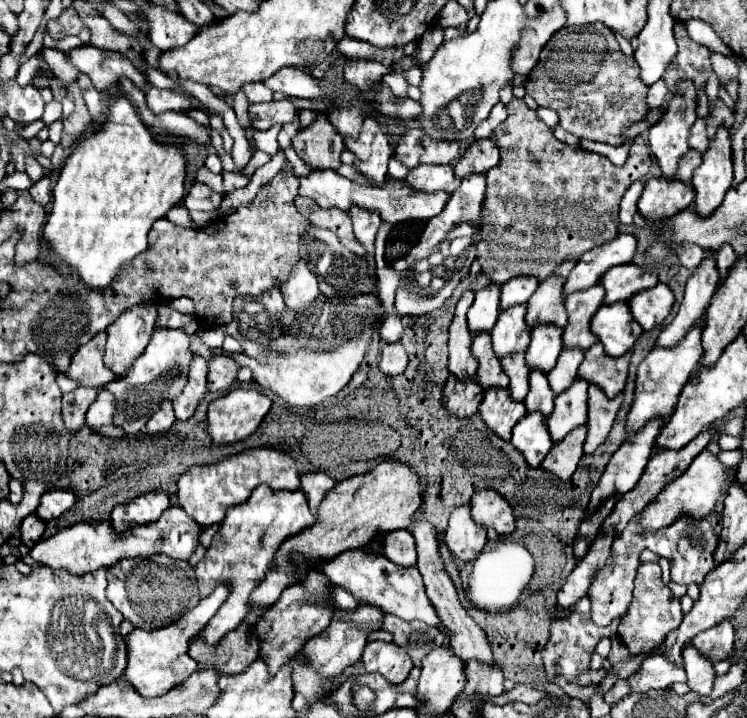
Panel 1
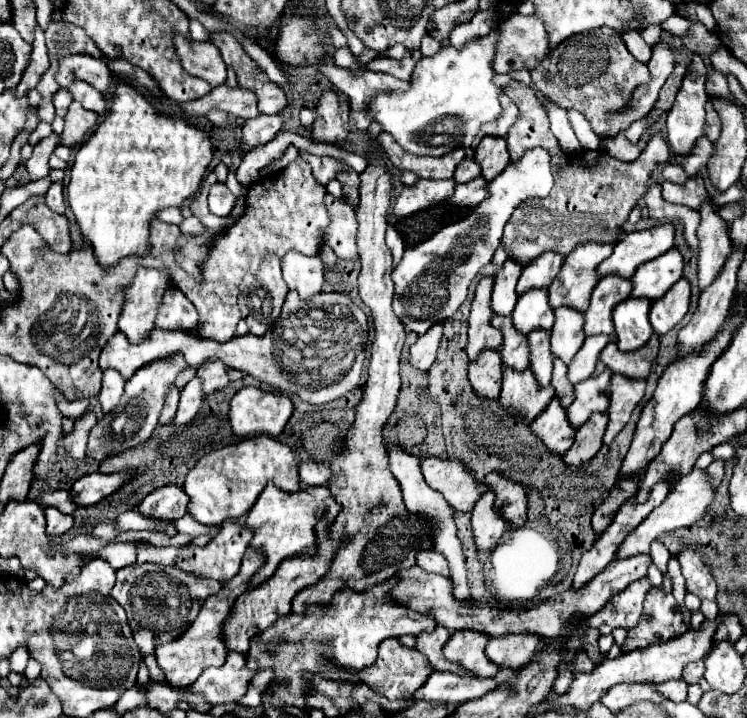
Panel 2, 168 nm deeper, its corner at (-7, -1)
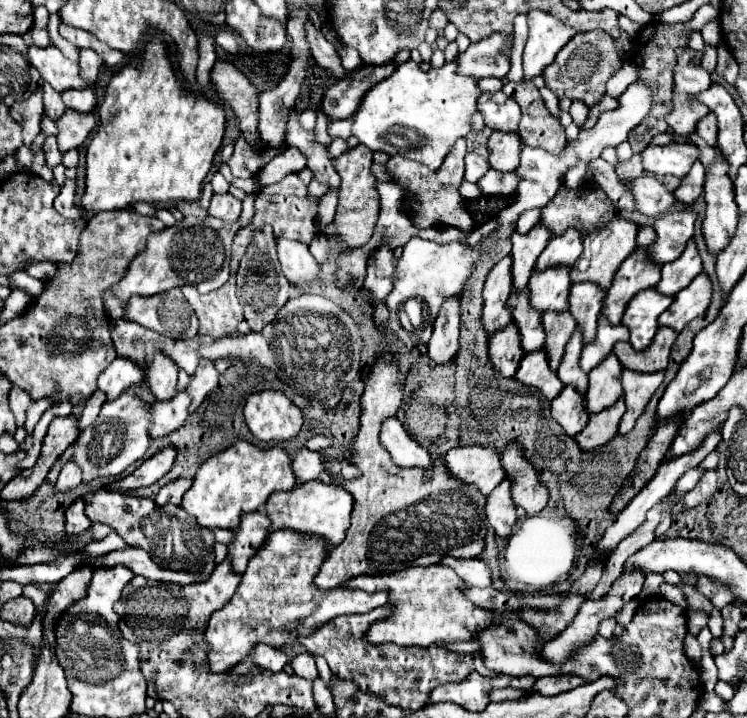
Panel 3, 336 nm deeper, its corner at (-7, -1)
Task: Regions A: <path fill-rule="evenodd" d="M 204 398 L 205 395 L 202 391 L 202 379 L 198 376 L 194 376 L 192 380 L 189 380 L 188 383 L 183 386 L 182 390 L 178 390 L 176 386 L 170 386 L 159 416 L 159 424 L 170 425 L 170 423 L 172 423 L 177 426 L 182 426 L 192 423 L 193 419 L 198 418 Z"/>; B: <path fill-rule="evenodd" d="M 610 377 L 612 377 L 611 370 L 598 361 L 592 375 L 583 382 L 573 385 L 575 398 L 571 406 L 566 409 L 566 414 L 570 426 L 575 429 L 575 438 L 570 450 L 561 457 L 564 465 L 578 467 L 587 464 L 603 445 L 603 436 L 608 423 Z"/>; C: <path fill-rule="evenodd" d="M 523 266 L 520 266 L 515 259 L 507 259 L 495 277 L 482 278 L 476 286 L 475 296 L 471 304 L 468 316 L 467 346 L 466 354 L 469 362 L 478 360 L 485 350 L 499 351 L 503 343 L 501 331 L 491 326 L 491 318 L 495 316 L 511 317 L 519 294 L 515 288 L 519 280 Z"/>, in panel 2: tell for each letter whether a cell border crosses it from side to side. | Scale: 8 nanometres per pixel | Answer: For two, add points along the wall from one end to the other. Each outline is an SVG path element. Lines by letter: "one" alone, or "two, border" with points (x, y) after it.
A: two, border (179, 390), (177, 410), (171, 422)
B: two, border (606, 413), (595, 412), (575, 429)
C: two, border (494, 277), (489, 300), (489, 306), (493, 314)

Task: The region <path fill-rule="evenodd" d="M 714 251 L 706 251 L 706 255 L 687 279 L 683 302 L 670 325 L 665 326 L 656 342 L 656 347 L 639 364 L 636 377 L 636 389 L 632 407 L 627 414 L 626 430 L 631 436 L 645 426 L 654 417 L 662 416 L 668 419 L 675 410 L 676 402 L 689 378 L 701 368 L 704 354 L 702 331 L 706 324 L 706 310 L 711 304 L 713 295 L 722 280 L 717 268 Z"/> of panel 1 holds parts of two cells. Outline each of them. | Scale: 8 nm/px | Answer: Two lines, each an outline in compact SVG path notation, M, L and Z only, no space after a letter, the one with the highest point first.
M706 251L706 255L687 279L683 302L670 325L665 326L658 337L656 346L674 347L694 323L706 314L713 295L722 280L717 268L714 251Z
M701 316L674 347L656 346L639 364L636 377L636 389L632 407L627 414L626 430L631 436L645 426L654 417L662 416L668 419L675 410L676 402L689 378L701 368L704 354L702 331L706 324L706 316Z

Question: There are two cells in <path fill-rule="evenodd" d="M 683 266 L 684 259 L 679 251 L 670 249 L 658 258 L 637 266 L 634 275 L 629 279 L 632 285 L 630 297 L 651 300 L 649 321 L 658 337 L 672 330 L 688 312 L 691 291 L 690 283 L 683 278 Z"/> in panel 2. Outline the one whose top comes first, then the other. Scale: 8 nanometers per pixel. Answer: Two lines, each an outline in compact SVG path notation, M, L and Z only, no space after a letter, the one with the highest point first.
M670 249L666 253L662 253L658 258L645 262L640 266L637 266L634 271L634 275L629 279L631 282L632 290L630 291L630 297L632 298L647 298L647 300L658 300L662 298L666 291L670 289L675 282L683 277L684 259L676 249Z
M680 277L662 298L651 301L649 321L658 337L683 320L691 301L690 294L690 283L686 278Z

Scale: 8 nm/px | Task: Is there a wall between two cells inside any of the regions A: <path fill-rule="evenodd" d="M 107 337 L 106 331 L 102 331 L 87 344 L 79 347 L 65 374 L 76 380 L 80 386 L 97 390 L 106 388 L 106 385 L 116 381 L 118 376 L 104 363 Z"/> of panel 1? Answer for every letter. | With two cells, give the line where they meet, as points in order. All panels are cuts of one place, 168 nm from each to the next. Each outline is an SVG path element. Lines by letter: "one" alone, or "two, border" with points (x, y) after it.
A: one

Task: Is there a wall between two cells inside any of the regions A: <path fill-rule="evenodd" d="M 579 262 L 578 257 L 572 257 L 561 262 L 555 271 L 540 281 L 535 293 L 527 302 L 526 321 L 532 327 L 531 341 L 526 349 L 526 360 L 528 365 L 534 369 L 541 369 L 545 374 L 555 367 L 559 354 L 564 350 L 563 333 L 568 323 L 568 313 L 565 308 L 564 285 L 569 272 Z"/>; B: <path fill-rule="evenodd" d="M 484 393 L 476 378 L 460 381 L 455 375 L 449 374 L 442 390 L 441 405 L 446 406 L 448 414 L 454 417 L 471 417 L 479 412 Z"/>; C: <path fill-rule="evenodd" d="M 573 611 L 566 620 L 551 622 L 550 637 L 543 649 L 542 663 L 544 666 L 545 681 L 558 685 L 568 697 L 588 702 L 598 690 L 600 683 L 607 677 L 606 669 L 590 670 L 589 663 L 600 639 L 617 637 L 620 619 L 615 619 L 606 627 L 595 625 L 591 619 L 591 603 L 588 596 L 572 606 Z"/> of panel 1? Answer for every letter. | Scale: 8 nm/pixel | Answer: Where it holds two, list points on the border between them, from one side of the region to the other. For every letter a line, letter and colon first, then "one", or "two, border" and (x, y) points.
A: two, border (532, 327), (535, 324), (545, 323), (564, 327)
B: one
C: two, border (589, 670), (581, 673), (575, 681), (583, 687), (597, 686)

